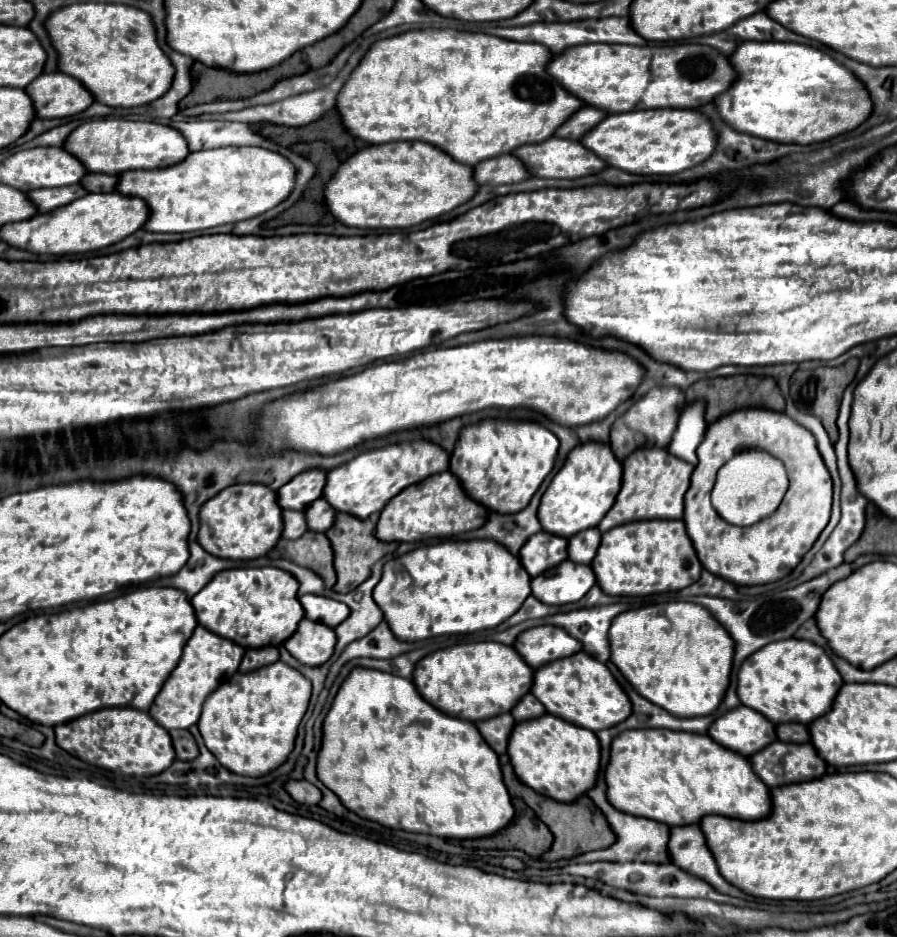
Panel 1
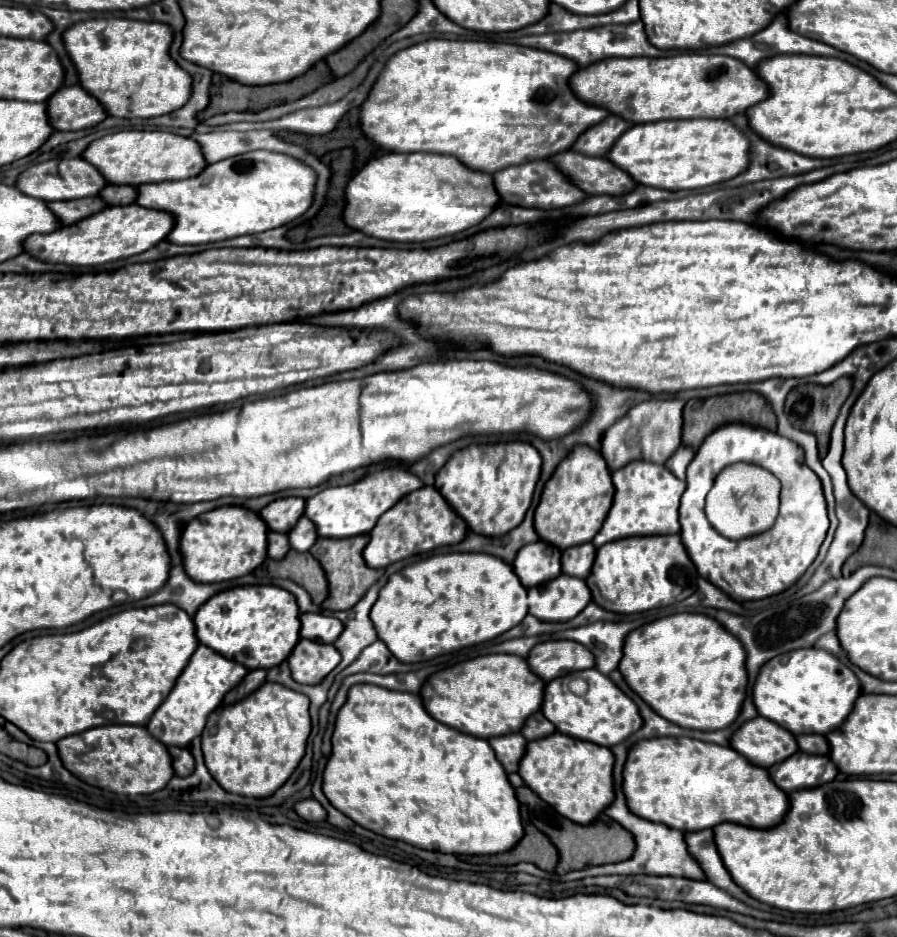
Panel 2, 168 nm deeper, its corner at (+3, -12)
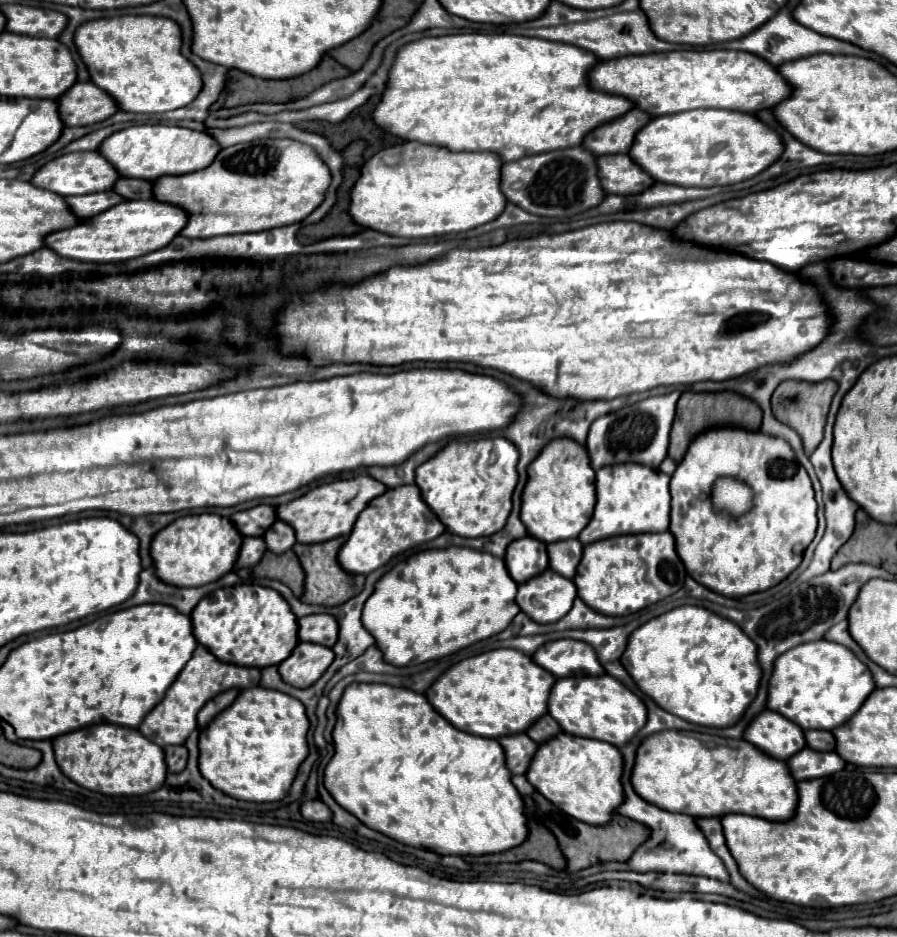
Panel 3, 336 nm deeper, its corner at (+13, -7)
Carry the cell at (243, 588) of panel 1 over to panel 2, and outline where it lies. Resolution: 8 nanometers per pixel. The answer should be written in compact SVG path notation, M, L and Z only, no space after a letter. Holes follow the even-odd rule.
M236 586L212 596L194 616L200 644L244 664L246 668L274 668L282 664L300 640L300 612L294 596L278 586Z

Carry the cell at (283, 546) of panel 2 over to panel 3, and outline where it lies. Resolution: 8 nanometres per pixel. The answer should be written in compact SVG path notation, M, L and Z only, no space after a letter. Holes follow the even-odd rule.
M244 537L236 569L238 567L252 567L252 565L256 565L262 559L264 551L266 551L266 543L264 543L262 537Z

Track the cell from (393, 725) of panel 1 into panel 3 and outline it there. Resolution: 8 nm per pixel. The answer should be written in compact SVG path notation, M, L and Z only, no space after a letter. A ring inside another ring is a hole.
M352 683L344 689L344 695L336 707L336 727L332 731L332 739L334 739L334 757L330 759L330 763L324 769L324 787L328 789L328 793L334 797L334 801L344 807L348 813L352 813L354 817L358 817L366 827L380 831L384 835L388 835L390 839L396 839L404 845L412 845L412 847L422 847L428 851L434 851L438 855L488 855L488 853L502 853L508 851L516 845L520 845L526 835L526 817L524 817L524 803L520 793L516 791L516 787L510 781L510 771L506 769L504 763L504 749L500 747L500 743L496 739L488 739L488 737L476 737L464 731L458 731L456 727L452 727L442 715L438 715L432 705L428 703L428 699L420 693L414 693L410 689L402 689L402 687L392 687L392 685L380 685L380 683Z

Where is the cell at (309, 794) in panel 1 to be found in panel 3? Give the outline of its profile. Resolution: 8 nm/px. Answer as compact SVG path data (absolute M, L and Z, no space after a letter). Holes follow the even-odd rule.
M312 799L312 801L304 801L300 805L300 813L304 819L308 821L330 821L330 809L320 801L320 799Z

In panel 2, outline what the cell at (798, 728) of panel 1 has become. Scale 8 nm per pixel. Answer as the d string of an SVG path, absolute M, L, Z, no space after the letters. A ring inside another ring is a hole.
M802 734L796 736L798 746L802 752L810 752L810 754L828 754L830 752L830 744L826 740L826 736L818 736L818 734Z

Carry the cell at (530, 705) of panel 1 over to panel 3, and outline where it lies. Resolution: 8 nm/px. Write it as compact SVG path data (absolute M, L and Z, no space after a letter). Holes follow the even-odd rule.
M542 715L536 723L532 723L526 729L526 735L532 737L532 739L536 739L536 743L544 743L544 741L552 739L558 733L560 733L560 725L550 715Z

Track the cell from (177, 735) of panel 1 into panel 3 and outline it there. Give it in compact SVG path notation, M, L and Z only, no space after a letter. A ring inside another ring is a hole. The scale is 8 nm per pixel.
M164 747L164 755L166 755L166 765L170 773L180 773L186 767L186 759L188 759L188 751L186 747Z

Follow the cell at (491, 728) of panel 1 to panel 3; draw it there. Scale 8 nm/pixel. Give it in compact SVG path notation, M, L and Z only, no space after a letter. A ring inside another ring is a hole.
M514 733L514 735L500 737L498 743L502 745L506 753L506 767L510 769L510 773L524 775L538 743L534 743L526 733Z

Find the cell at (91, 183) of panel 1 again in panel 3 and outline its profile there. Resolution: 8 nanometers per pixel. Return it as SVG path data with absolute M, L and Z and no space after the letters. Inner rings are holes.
M120 177L120 183L116 183L112 189L118 191L118 195L124 199L152 199L152 183L144 179Z

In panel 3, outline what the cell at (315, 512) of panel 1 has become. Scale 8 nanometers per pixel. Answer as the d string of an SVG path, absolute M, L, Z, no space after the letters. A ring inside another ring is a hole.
M276 521L264 533L264 541L266 541L266 547L272 553L284 553L284 551L288 551L296 543L296 535L292 535L292 527L288 527L288 523Z

